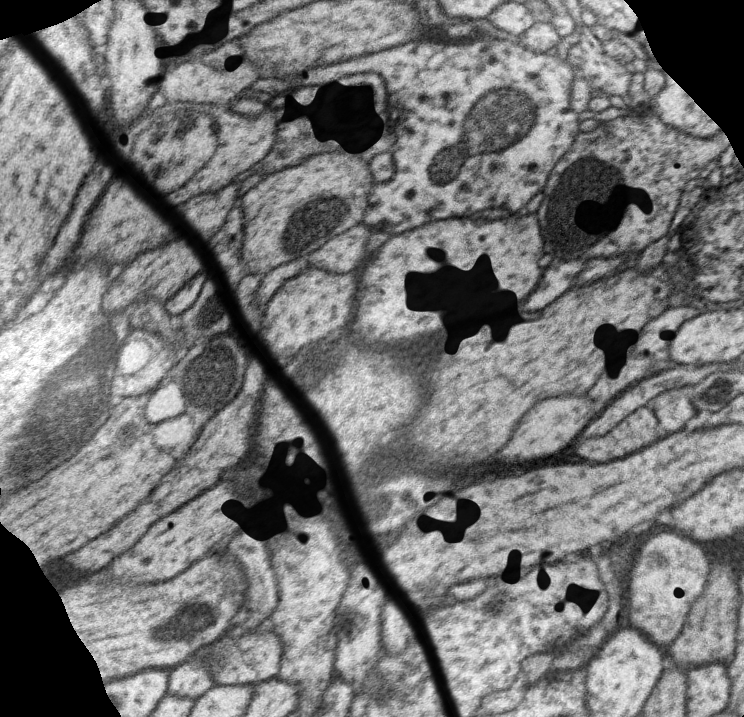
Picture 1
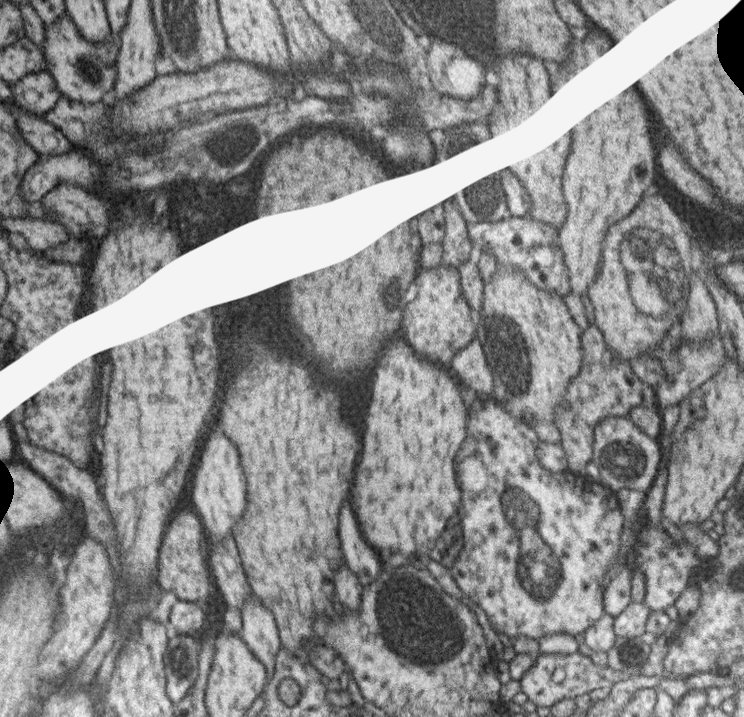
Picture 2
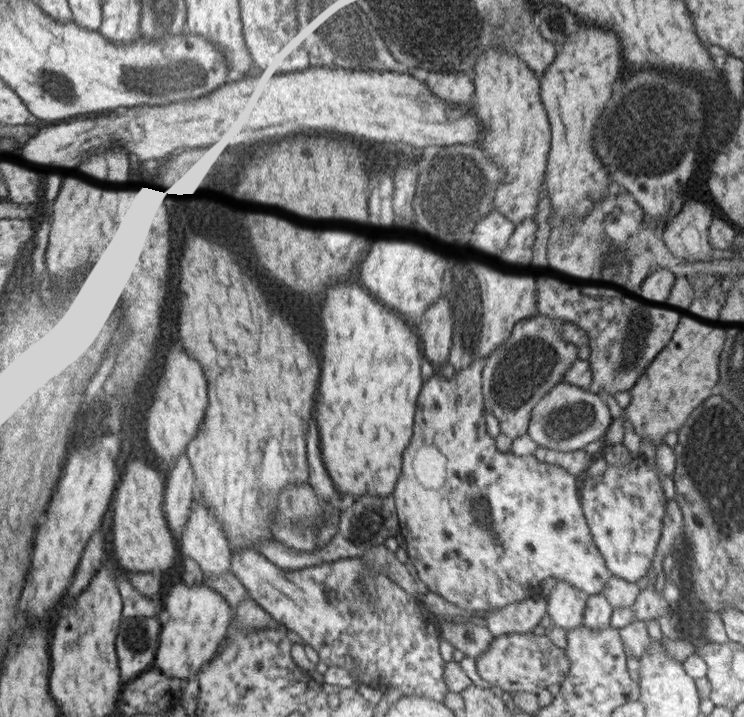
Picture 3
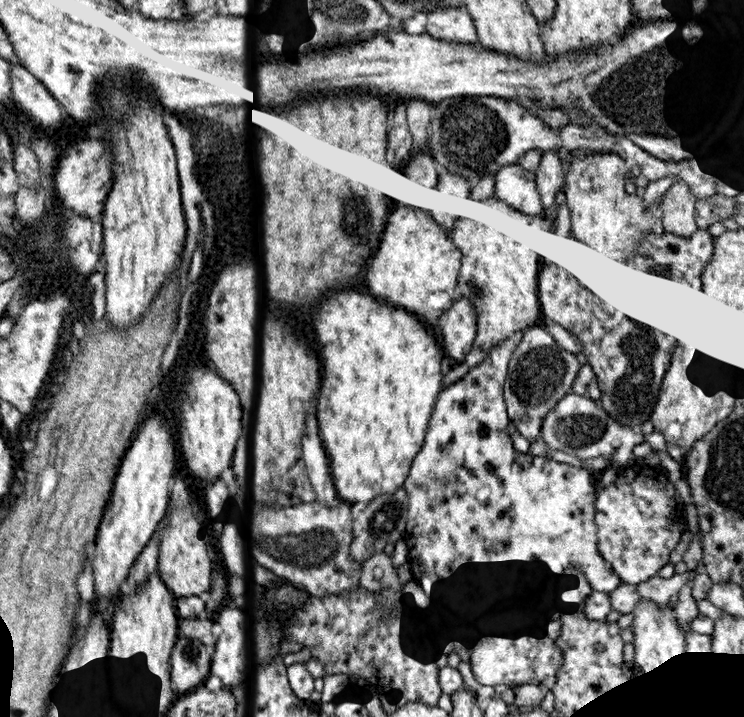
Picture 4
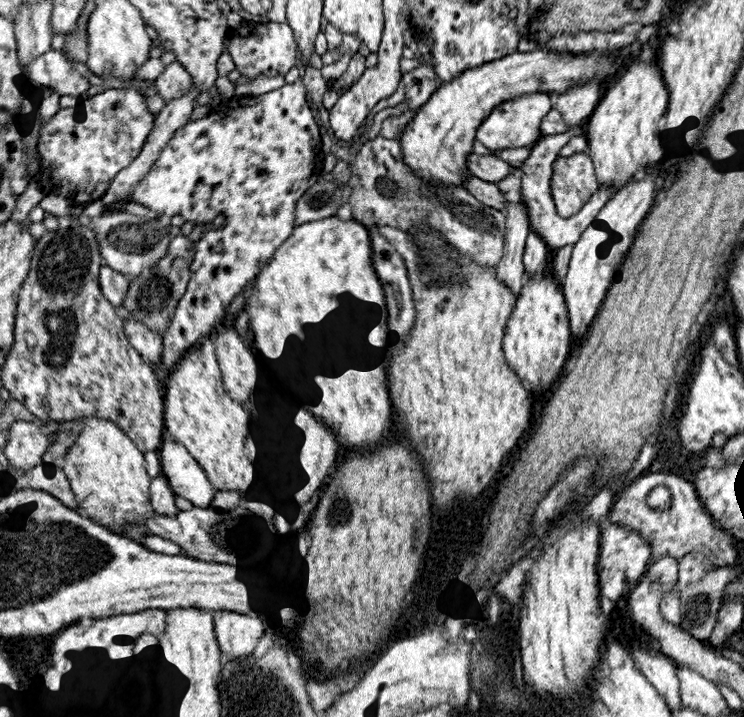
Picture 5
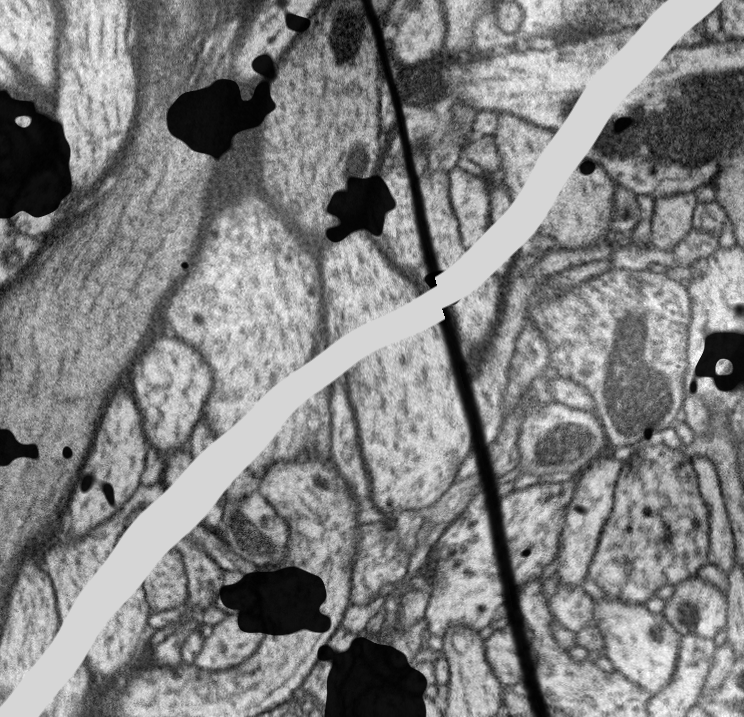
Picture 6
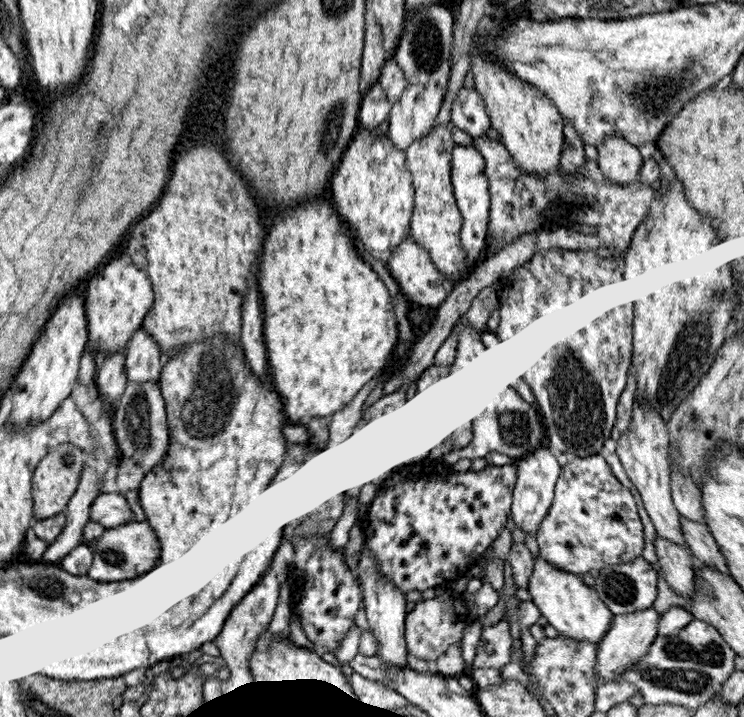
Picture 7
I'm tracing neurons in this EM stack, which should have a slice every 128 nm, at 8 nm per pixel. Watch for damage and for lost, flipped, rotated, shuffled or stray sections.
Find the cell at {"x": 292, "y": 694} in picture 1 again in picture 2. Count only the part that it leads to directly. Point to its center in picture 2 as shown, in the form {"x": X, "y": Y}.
{"x": 85, "y": 72}

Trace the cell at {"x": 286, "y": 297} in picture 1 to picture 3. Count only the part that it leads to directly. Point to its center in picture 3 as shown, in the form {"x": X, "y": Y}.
{"x": 406, "y": 264}

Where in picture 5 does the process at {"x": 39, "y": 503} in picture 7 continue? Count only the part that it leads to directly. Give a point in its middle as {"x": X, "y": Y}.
{"x": 573, "y": 185}

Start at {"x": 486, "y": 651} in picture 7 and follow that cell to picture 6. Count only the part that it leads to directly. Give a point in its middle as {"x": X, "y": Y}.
{"x": 607, "y": 702}

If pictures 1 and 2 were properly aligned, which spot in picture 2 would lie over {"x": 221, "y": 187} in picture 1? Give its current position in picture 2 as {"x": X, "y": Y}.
{"x": 604, "y": 305}

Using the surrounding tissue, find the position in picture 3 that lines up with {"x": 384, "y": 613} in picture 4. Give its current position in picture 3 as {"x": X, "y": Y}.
{"x": 373, "y": 598}

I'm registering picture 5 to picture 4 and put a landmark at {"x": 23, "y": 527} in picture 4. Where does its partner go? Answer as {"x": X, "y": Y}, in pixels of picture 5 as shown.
{"x": 715, "y": 212}

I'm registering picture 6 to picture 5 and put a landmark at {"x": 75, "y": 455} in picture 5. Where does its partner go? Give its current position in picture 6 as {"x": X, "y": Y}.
{"x": 627, "y": 237}

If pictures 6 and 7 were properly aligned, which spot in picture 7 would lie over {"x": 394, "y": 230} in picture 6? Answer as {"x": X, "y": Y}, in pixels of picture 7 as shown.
{"x": 372, "y": 227}

